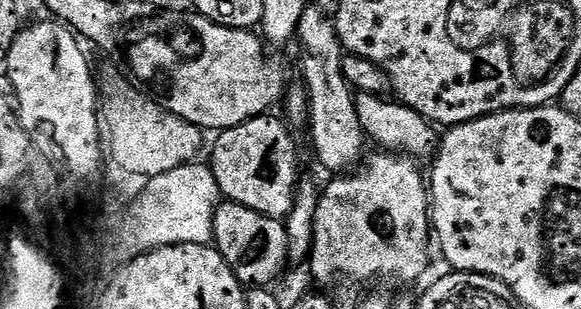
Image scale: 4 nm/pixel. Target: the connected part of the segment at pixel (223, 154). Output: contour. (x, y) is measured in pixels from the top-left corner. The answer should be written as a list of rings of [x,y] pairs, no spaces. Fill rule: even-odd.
[[[266,114],[224,129],[213,144],[211,167],[226,201],[284,221],[296,201],[299,179],[297,144],[289,133],[290,125],[281,120],[276,120],[273,114]]]

